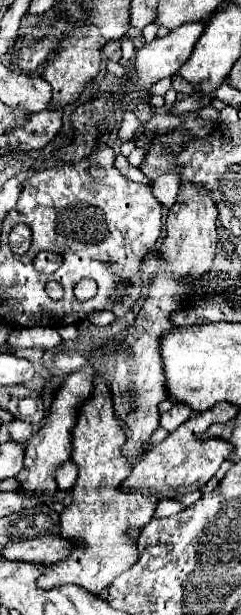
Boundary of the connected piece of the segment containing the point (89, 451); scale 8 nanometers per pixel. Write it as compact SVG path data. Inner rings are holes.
M96 374L92 384L94 392L80 404L76 426L72 428L70 460L78 468L78 478L70 490L72 502L60 512L60 538L68 540L74 548L68 558L44 564L44 572L36 584L42 590L76 584L98 596L114 578L138 562L136 540L128 536L128 528L134 526L142 530L154 518L156 500L118 490L122 480L132 474L132 464L122 456L126 426L114 414L108 380L102 374Z

